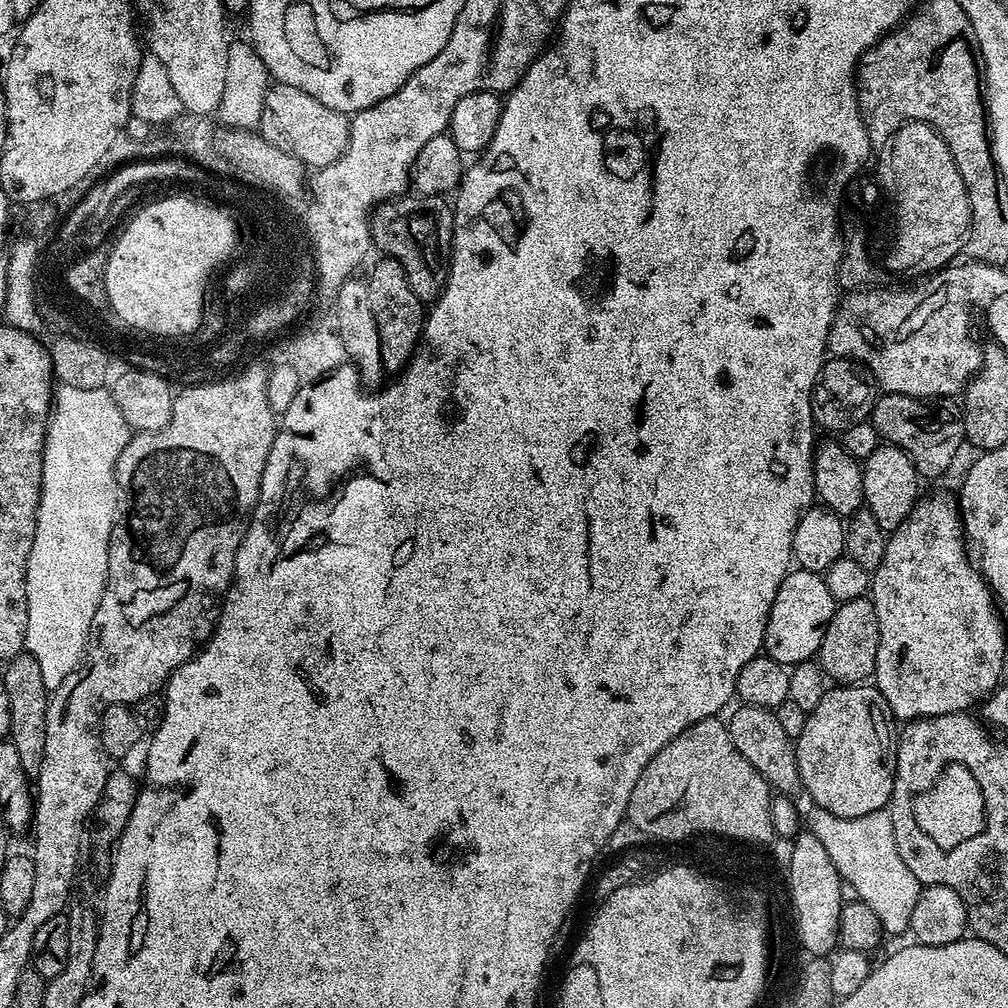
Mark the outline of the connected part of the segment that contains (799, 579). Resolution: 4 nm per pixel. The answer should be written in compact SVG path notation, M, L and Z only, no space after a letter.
M789 571L782 586L778 586L778 594L774 594L774 606L770 606L763 651L771 660L777 660L785 666L813 659L820 651L826 626L836 613L837 607L838 603L827 589L827 582L821 573Z

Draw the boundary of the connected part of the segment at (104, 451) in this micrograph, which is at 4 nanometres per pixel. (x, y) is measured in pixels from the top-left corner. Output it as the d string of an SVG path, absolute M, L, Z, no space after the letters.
M57 383L52 398L52 410L48 417L48 432L44 436L44 485L40 488L40 510L36 513L36 533L34 542L30 546L30 558L26 566L26 602L28 613L26 614L26 634L24 646L32 655L34 662L42 670L42 682L50 690L62 686L62 682L80 664L84 656L84 649L88 647L88 633L92 631L92 619L94 610L98 610L98 602L104 593L104 584L108 580L108 539L112 533L112 526L122 507L120 488L116 484L116 460L120 452L127 446L130 439L130 429L126 418L122 418L122 410L114 402L111 391L107 387L94 390L78 390L78 386L66 386Z

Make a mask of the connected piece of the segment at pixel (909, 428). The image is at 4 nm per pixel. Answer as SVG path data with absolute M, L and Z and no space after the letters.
M889 392L881 395L872 405L870 423L879 434L881 441L893 444L902 450L914 462L917 477L940 476L956 460L960 447L965 447L964 422L940 402L915 400L912 396L903 396Z

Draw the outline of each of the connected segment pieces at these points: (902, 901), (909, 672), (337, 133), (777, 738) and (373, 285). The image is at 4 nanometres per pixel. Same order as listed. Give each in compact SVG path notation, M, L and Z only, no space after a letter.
M812 806L809 809L808 816L806 812L807 831L816 836L822 846L826 846L826 854L830 854L830 862L834 862L841 881L854 888L856 899L870 906L870 910L874 910L885 934L891 937L900 936L904 932L905 935L909 931L908 923L918 895L918 885L914 874L910 874L910 866L906 866L906 862L902 862L902 854L896 852L891 815L881 810L874 814L862 814L862 818L838 818L825 808Z
M926 496L917 499L902 526L887 537L882 566L870 576L870 599L878 618L874 687L900 722L971 709L975 700L983 701L996 691L1004 672L1004 624L996 613L998 604L991 588L970 563L957 501Z
M273 83L265 94L258 131L266 142L270 142L270 146L278 146L278 150L298 158L309 169L315 170L330 166L330 162L334 162L346 150L349 123L345 113L322 106L322 102L306 94L306 90Z
M740 706L732 717L727 717L726 723L734 746L738 746L738 754L742 754L742 758L746 758L746 762L750 762L750 766L754 766L758 774L762 774L769 788L780 794L795 794L794 792L801 791L794 740L786 734L786 730L782 730L775 711Z
M380 258L372 268L372 276L367 277L370 296L370 309L377 324L378 338L381 342L381 362L385 373L396 374L403 369L416 351L420 332L424 328L425 305L410 290L404 277L402 266L397 260Z

